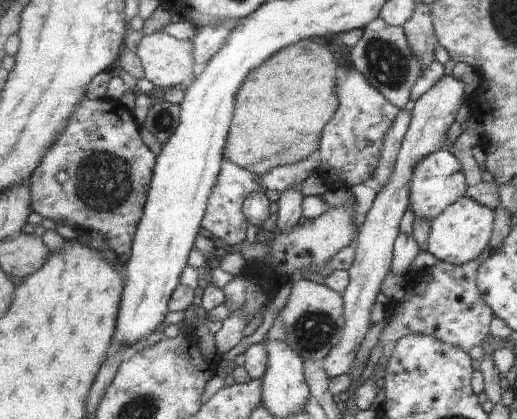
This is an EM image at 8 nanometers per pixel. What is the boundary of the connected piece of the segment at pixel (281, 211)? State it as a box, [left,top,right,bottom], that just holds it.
[277,183,306,231]

